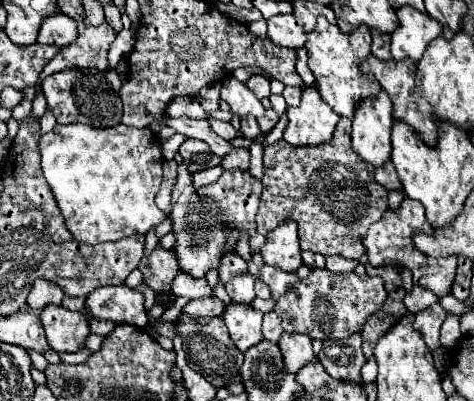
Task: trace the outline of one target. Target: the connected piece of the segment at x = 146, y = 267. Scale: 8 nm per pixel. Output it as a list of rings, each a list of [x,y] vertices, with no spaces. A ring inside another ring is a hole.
[[[158,243],[154,247],[154,251],[140,261],[138,269],[144,275],[144,283],[152,291],[156,291],[156,293],[170,293],[172,281],[180,273],[180,263],[178,263],[174,251],[164,249]]]

